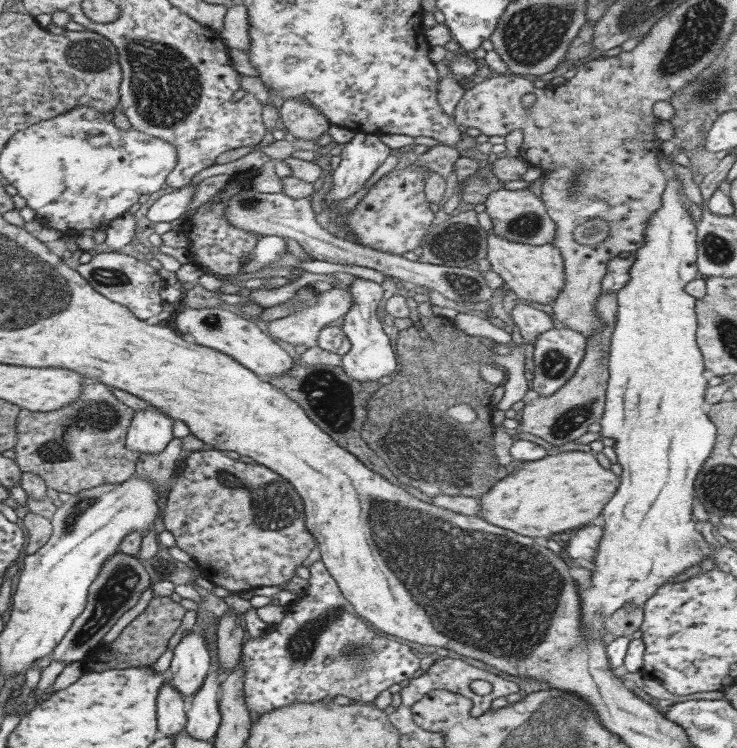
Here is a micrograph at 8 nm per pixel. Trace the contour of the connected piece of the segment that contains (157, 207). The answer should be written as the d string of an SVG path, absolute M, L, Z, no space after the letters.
M198 183L188 184L180 187L174 192L162 195L150 206L146 217L152 222L172 222L188 210L188 204L192 202Z

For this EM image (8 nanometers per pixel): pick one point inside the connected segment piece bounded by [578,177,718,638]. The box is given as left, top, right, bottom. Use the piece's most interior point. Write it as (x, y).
(655, 392)

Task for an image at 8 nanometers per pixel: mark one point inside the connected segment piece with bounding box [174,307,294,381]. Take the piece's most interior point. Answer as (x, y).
(220, 329)

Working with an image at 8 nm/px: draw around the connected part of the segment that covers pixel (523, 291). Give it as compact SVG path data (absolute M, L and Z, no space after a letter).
M494 228L487 232L486 258L492 264L492 271L502 277L517 298L538 302L538 304L553 304L566 284L565 267L562 253L552 243L542 246L510 242L494 234Z

